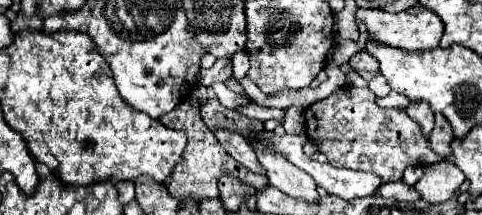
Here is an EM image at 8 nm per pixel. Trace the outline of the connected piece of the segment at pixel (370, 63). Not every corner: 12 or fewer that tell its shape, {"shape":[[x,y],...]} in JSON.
{"shape":[[366,50],[350,58],[350,68],[376,72],[378,64]]}

